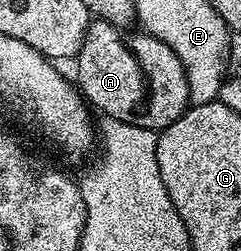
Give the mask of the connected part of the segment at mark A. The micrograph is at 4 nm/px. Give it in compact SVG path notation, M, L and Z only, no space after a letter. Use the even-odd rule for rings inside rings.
M91 20L82 40L82 46L76 54L76 62L78 61L77 88L83 98L95 110L98 108L105 118L111 117L120 123L132 123L132 127L144 127L155 131L167 129L179 115L186 112L191 104L185 67L182 66L176 52L168 43L162 42L160 38L145 31L130 32L132 31L123 32L121 28L104 20Z

